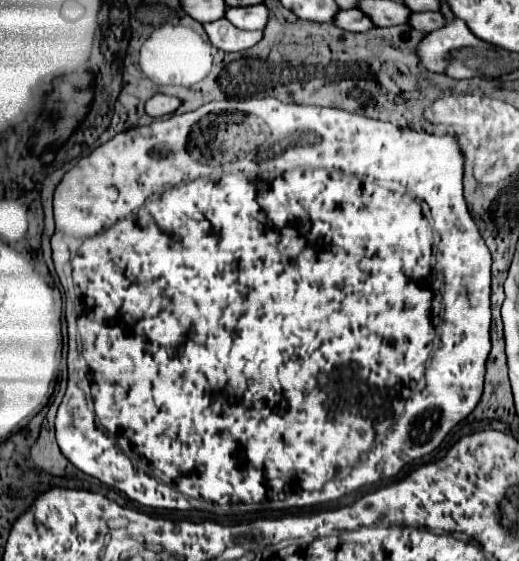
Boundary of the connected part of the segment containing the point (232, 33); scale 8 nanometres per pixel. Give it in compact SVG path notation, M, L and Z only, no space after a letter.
M221 18L217 22L203 24L211 44L223 52L241 52L251 46L255 46L261 38L263 32L245 32L235 28L227 18Z

